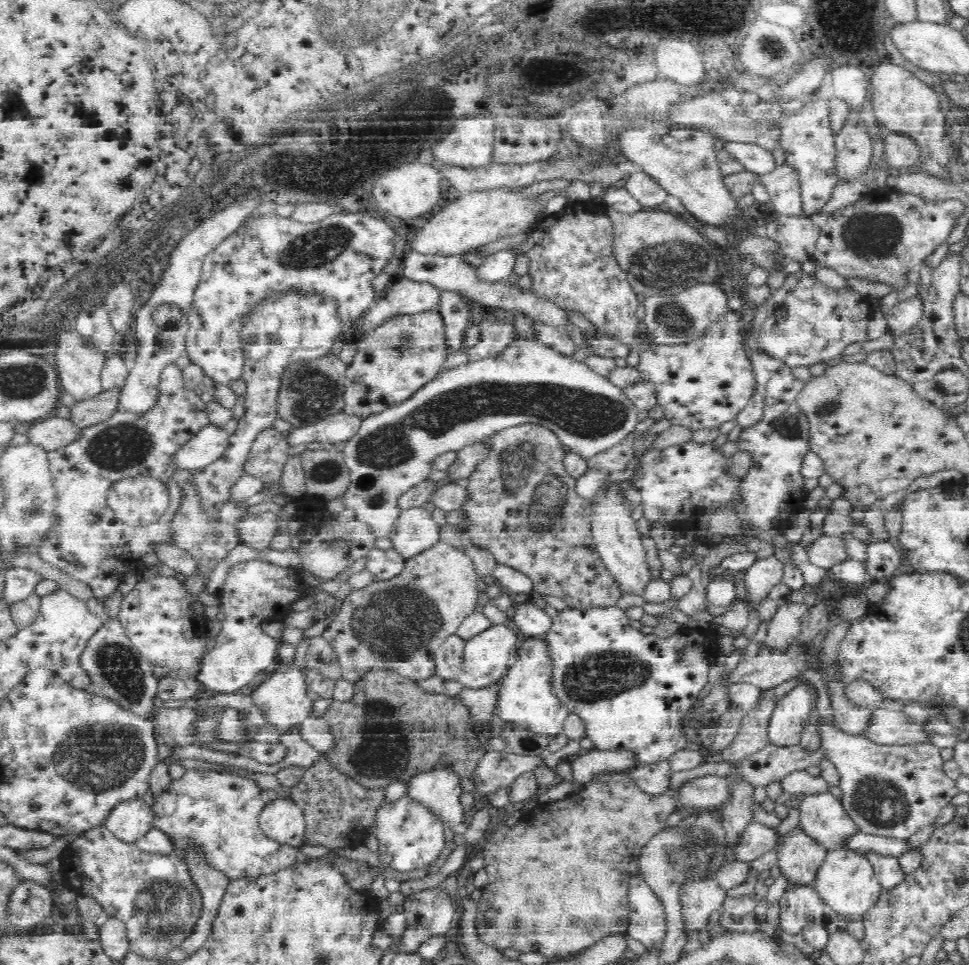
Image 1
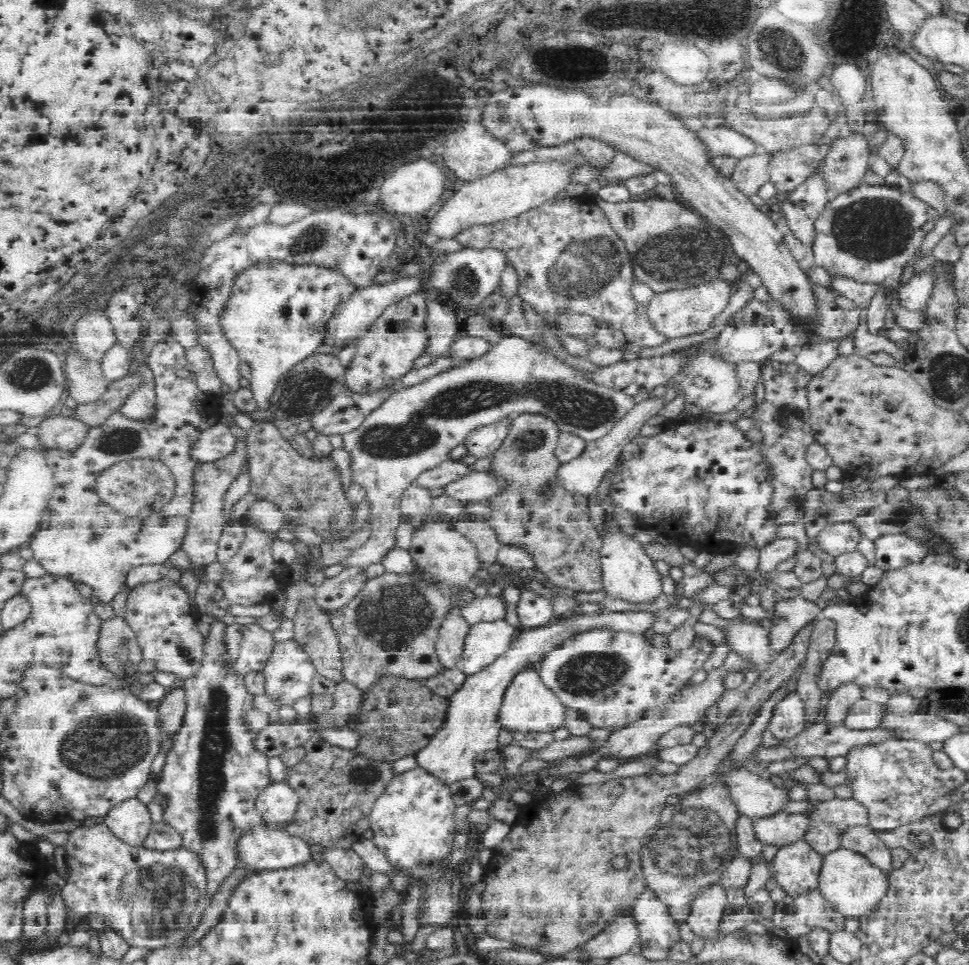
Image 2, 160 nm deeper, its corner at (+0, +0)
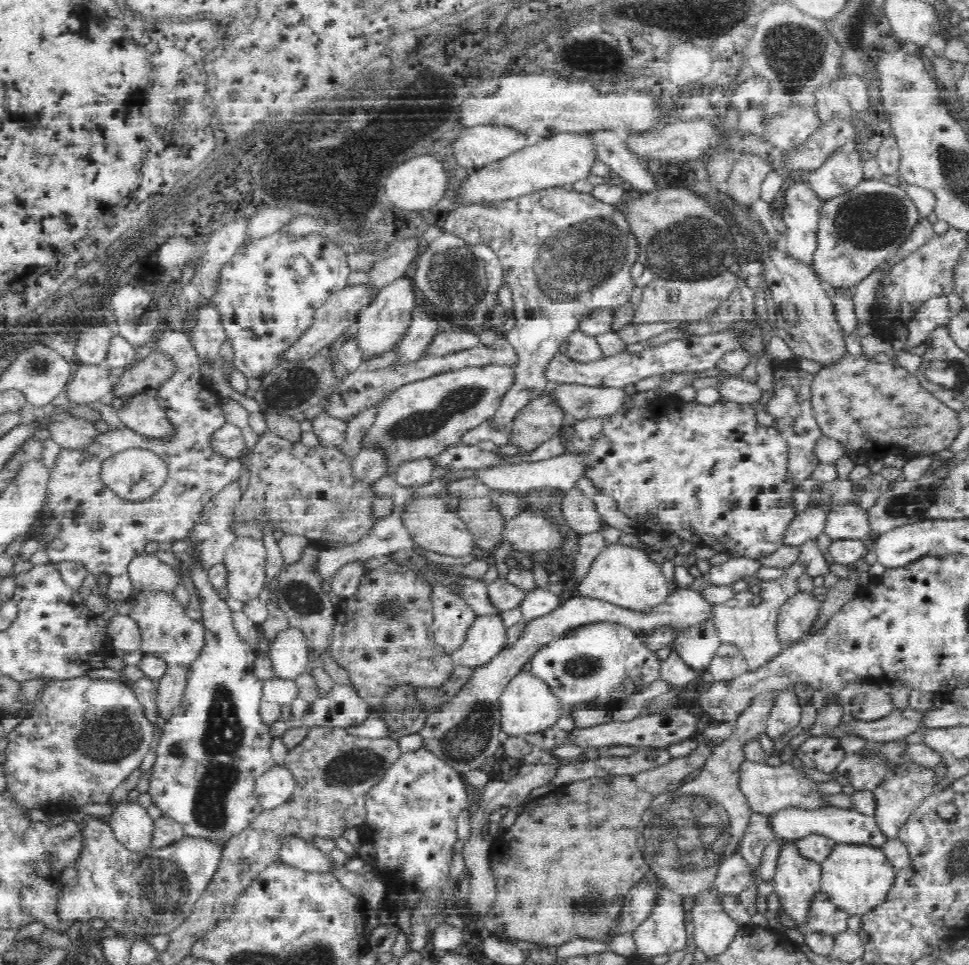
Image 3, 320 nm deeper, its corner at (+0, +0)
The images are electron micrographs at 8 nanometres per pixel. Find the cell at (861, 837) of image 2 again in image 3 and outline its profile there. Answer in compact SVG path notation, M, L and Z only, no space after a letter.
M822 807L815 810L801 808L785 808L768 815L768 827L776 835L786 841L797 841L809 834L822 834L833 840L836 844L852 844L881 849L888 840L880 830L875 817L858 814L852 809L839 807Z

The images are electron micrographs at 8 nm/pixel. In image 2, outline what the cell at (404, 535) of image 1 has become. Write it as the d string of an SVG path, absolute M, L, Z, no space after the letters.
M412 484L406 489L398 503L400 516L402 516L404 522L408 522L412 526L413 534L426 525L434 523L430 522L433 498L428 491L418 489Z

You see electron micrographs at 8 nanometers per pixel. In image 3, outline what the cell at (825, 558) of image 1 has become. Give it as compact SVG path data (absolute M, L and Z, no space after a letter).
M846 505L826 515L822 532L831 542L839 540L861 540L869 536L868 515L858 505Z

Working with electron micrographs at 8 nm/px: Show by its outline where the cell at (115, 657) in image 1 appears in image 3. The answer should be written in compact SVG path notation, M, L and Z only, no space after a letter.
M117 614L108 620L107 644L113 653L118 651L132 654L132 652L141 649L140 633L138 632L136 622L133 622L129 616Z

